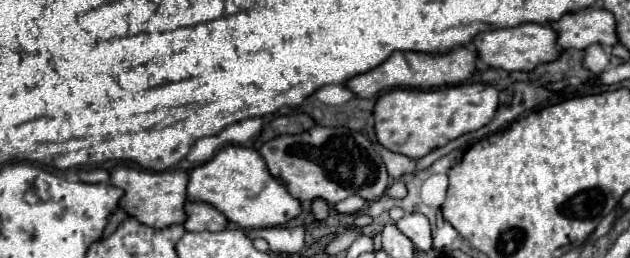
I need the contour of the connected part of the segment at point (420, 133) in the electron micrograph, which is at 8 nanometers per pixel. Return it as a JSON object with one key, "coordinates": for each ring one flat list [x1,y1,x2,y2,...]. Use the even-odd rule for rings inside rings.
{"coordinates":[[454,85,434,91,394,89,378,97,374,105,374,131,378,143,394,153,420,159,430,151,444,147,464,133,472,133,494,117,498,107,498,91,490,85]]}

